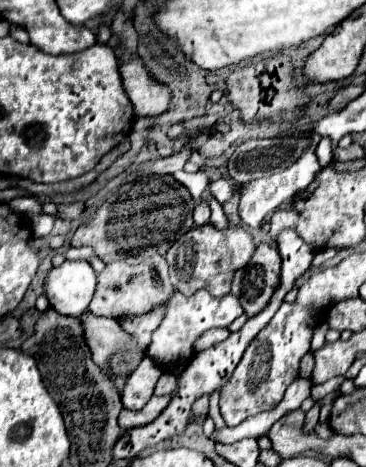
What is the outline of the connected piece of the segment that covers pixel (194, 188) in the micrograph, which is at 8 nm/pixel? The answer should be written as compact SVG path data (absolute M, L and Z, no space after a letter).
M179 170L173 174L173 177L188 189L195 201L200 200L200 196L204 191L204 188L206 188L209 180L204 171L188 173L184 170Z

